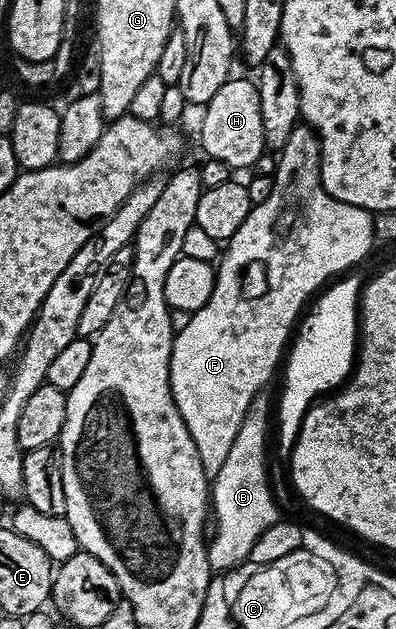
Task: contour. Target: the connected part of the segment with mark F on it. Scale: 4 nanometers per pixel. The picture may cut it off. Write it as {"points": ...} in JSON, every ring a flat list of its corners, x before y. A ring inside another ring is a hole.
{"points":[[300,124,293,128,293,133,289,136,289,144,285,144,285,148,278,151,279,163,276,164,275,174,273,173,271,178,269,200,265,200,265,204,251,207,249,216,245,216,245,224,241,224,241,228,237,228,237,232,233,232,233,236,226,243,225,249,218,259,215,283,219,285,219,302,223,302,223,306,219,306,219,310,223,310,223,314,231,314,231,318,223,318,223,322,215,322,215,298,209,296,208,302,200,310,190,315,188,323,177,331,173,340,171,359,169,360,169,384,173,392,173,400,177,404,177,412,181,412,181,420,185,420,185,428,189,428,189,436,193,436,193,444,197,444,197,452,201,456,201,468,205,468,208,479,211,480,214,480,217,472,221,472,222,466,225,465,225,460,229,457,229,448,233,448,233,440,237,440,237,432,241,432,241,420,245,420,245,412,249,412,249,404,253,404,253,400,258,394,264,393,265,387,263,385,274,376,278,366,280,369,285,358,285,351,289,346,289,339,308,305,307,297,311,293,314,295,320,287,330,283,336,276,350,271,347,269,357,265,370,252,371,245,376,245,377,242,375,218,370,213,315,214,315,141,318,139,319,137,315,135,314,130,306,124]]}

